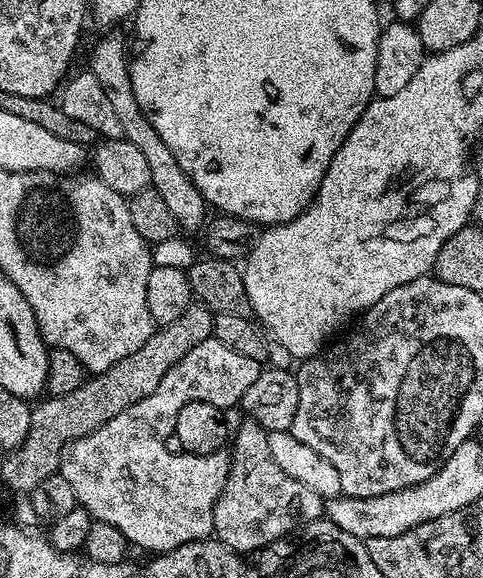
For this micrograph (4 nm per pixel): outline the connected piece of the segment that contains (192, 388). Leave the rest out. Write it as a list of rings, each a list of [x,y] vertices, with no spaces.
[[[212,338],[205,340],[199,346],[195,346],[195,350],[191,350],[191,354],[187,354],[187,358],[183,358],[175,366],[171,366],[171,370],[167,370],[167,374],[163,378],[159,389],[159,401],[161,404],[153,404],[157,402],[146,402],[144,404],[136,404],[127,410],[123,410],[123,414],[119,414],[115,418],[111,418],[111,422],[107,422],[99,430],[95,430],[91,434],[87,434],[83,438],[71,441],[66,444],[62,450],[61,466],[59,475],[67,478],[67,482],[71,485],[71,490],[75,490],[75,498],[78,505],[85,508],[94,521],[102,520],[111,526],[115,526],[115,530],[119,530],[119,534],[123,534],[123,538],[130,545],[133,544],[137,548],[146,548],[149,554],[160,554],[169,552],[173,548],[186,545],[187,542],[208,539],[213,533],[214,526],[214,506],[218,500],[219,494],[222,492],[223,486],[226,484],[227,474],[229,473],[229,457],[230,453],[221,449],[211,455],[191,455],[189,453],[171,453],[165,448],[161,448],[161,440],[166,442],[169,435],[173,434],[175,426],[175,418],[179,418],[179,410],[183,410],[183,406],[187,406],[187,402],[211,402],[211,406],[222,410],[229,410],[229,407],[240,405],[243,394],[251,386],[251,382],[255,382],[255,378],[259,378],[259,374],[263,371],[262,361],[255,358],[247,358],[243,354],[239,354],[235,350],[231,350],[231,346],[223,346],[223,342]]]

